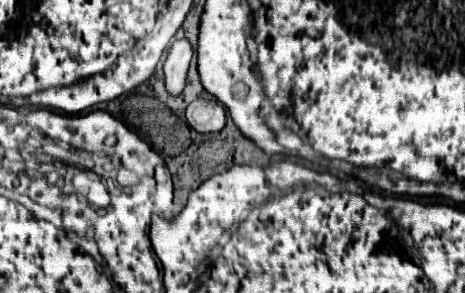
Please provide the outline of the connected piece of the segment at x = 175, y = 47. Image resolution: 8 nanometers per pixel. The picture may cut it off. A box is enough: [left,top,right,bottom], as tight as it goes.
[164,39,192,97]

